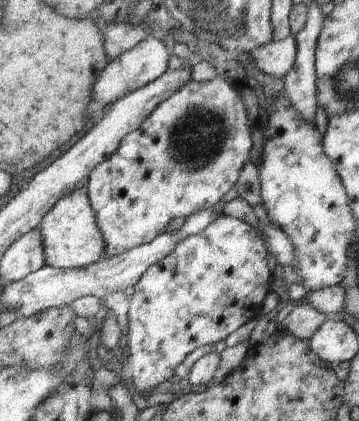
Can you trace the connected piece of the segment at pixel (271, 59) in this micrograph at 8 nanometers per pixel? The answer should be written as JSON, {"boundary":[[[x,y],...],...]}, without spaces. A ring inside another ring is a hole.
{"boundary":[[[286,36],[283,40],[274,40],[258,46],[248,52],[250,64],[267,76],[283,78],[290,71],[295,60],[295,38]]]}

